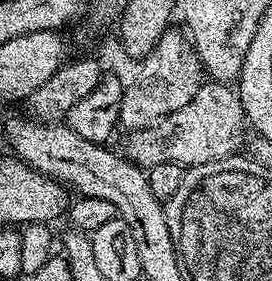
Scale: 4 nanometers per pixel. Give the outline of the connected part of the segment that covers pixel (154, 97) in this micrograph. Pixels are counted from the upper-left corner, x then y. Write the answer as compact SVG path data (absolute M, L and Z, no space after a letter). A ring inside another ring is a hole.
M175 31L162 34L156 47L141 58L142 66L134 77L134 82L127 84L122 90L118 125L126 131L146 129L156 125L169 113L180 111L180 107L188 107L196 95L198 88L204 84L204 70L198 60L198 54L191 42Z

